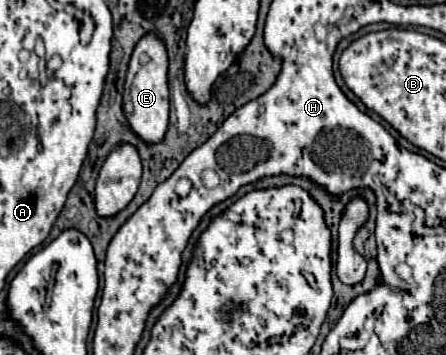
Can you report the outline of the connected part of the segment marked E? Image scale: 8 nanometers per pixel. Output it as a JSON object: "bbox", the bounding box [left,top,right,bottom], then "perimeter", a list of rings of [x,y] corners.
{"bbox":[123,32,169,142],"perimeter":[[[147,32],[135,46],[129,70],[125,78],[125,92],[123,92],[123,110],[125,116],[135,130],[137,136],[141,136],[145,142],[161,142],[167,124],[169,124],[169,86],[167,86],[167,72],[169,72],[169,60],[167,60],[167,48],[165,42],[155,36],[153,32]]]}

